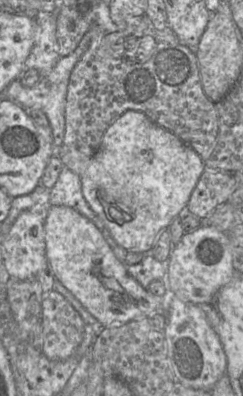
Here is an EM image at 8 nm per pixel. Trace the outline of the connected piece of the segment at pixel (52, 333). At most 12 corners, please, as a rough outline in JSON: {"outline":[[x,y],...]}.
{"outline":[[44,294],[42,353],[75,354],[85,323],[64,296]]}

